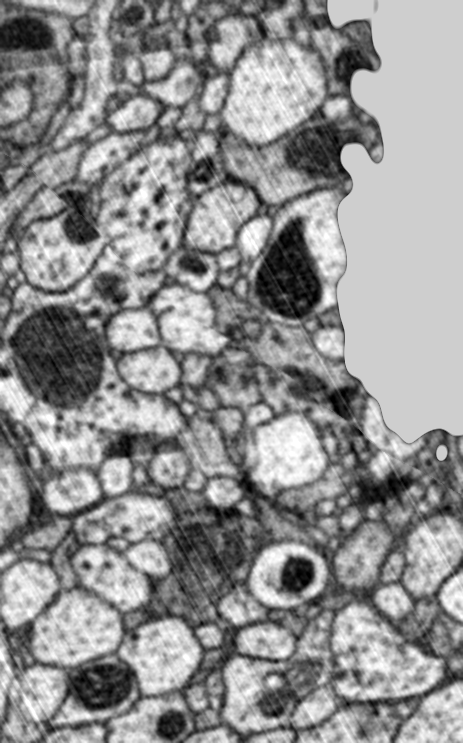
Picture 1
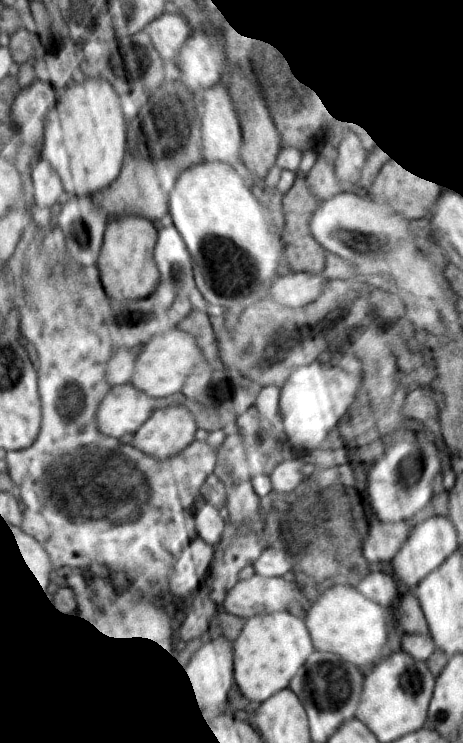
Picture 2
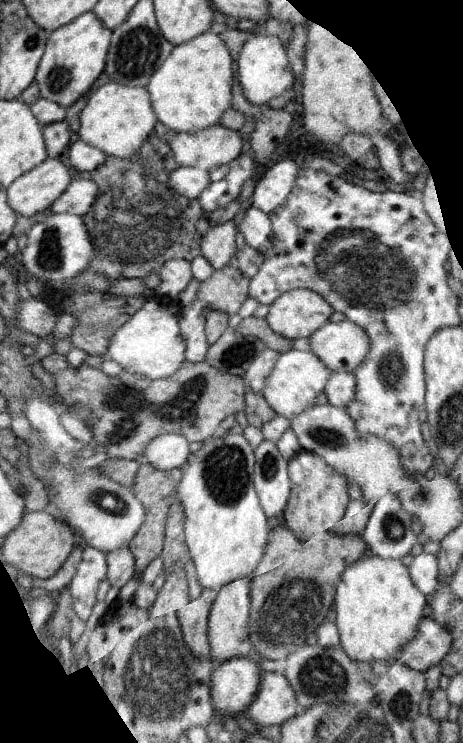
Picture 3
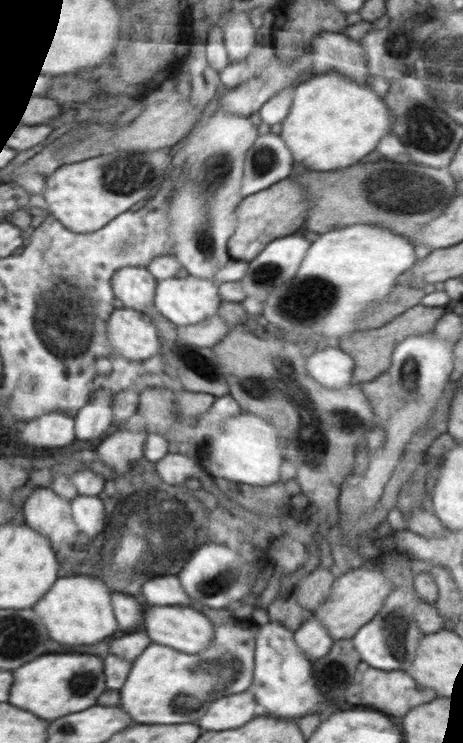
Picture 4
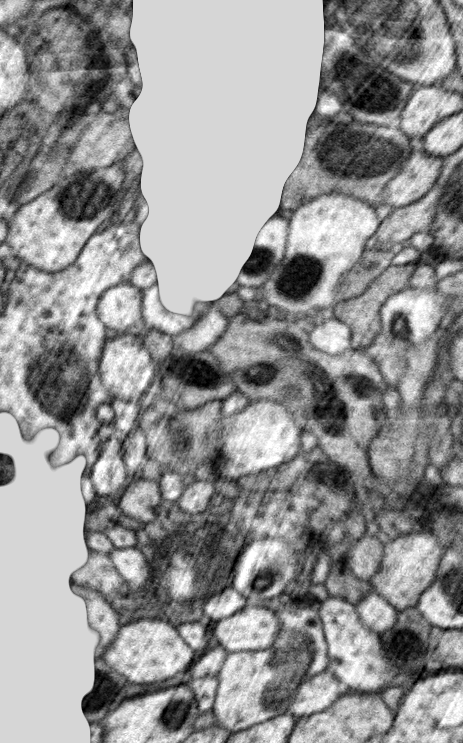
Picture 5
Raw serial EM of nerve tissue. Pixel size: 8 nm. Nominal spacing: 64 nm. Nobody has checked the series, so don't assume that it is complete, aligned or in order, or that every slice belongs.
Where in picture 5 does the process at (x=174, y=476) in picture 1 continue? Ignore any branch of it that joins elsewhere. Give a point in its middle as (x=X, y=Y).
(x=140, y=503)

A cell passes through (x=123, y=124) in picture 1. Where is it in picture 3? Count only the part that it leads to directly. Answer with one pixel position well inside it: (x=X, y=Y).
(x=455, y=544)

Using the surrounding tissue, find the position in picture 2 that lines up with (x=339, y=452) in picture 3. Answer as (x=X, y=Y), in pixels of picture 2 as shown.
(x=111, y=307)

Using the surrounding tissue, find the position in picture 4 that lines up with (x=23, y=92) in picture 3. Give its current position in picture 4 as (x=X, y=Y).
(x=114, y=705)

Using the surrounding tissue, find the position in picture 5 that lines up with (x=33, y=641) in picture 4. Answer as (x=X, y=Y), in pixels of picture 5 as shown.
(x=113, y=689)

